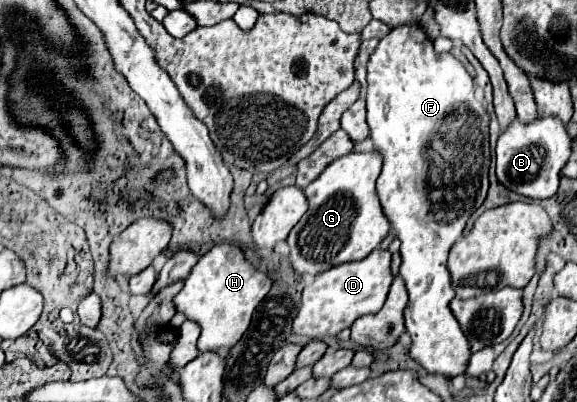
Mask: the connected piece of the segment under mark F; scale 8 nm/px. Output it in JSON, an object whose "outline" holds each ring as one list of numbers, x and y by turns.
{"outline":[[401,25,397,29,391,29,389,35,385,35,379,41,379,45,377,45,377,49,371,55,371,61,367,65,367,71,369,71,369,75,367,75,367,81,369,81,369,87,367,87,367,125,369,125,369,137,373,139,375,151,379,151,383,155,383,171,381,171,381,175,377,179,377,193,379,193,379,199,381,199,381,207,383,207,387,219,391,221,391,227,395,229,397,239,401,241,401,259,403,259,403,263,399,267,399,277,405,281,405,287,409,291,409,303,405,307,405,327,407,327,407,333,413,339,411,357,417,359,429,373,439,373,439,375,445,375,445,377,457,377,457,375,465,373,471,351,469,351,469,341,467,341,465,333,461,331,461,325,459,325,459,321,455,319,455,315,453,315,453,311,449,307,451,299,455,297,455,291,451,287,451,275,449,275,449,269,447,269,447,257,449,257,449,249,453,247,453,243,461,237,467,219,471,217,471,213,475,209,481,207,481,203,487,197,487,189,489,189,487,173,489,173,489,159,491,159,489,157,489,115,483,109,483,105,475,99,473,83,471,83,471,77,465,71,465,67,451,53,435,53,431,43,433,41,425,35,425,31,419,25]]}

